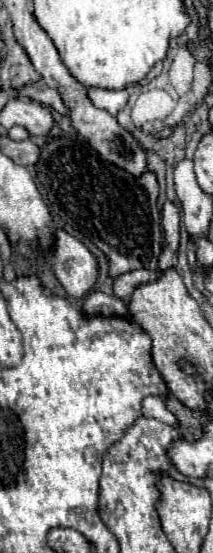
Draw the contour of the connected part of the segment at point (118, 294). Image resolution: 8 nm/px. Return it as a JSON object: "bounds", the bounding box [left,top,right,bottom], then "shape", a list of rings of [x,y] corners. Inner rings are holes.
{"bounds":[113,270,157,302],"shape":[[[137,270],[137,272],[129,272],[129,274],[123,274],[115,280],[113,284],[113,296],[127,302],[127,298],[131,296],[133,288],[137,284],[143,284],[143,282],[151,282],[157,278],[157,272],[145,272],[145,270]]]}

